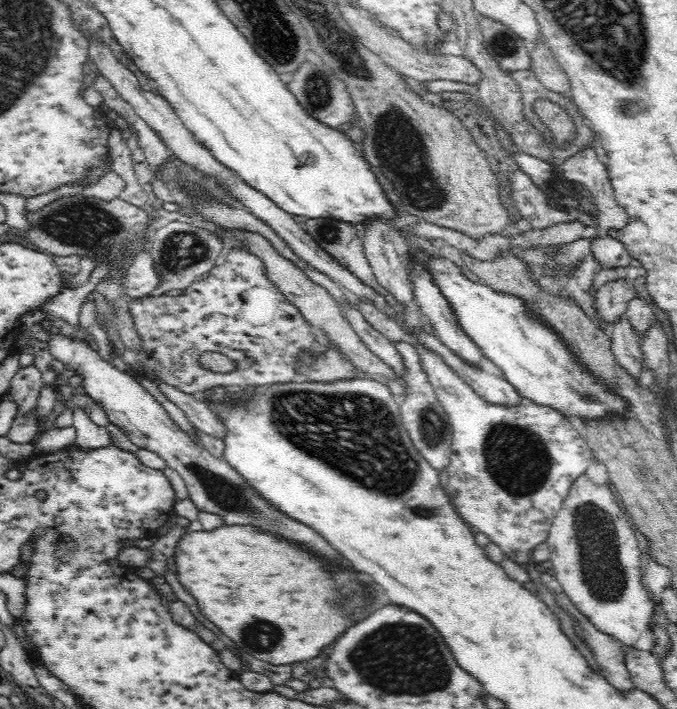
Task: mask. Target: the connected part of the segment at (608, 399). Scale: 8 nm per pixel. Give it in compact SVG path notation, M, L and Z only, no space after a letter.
M436 260L427 265L428 270L432 272L436 284L440 287L444 296L450 301L452 310L458 317L460 325L476 346L482 349L483 354L491 359L496 366L502 370L504 379L517 389L519 395L526 395L536 399L541 404L548 404L556 408L564 415L566 412L577 414L577 416L598 416L604 414L610 408L622 408L622 401L619 398L613 398L601 390L590 377L586 377L570 359L570 355L564 351L564 346L545 326L529 320L523 310L521 302L516 296L508 296L494 292L481 284L470 282L457 273L457 270L450 262L445 260Z

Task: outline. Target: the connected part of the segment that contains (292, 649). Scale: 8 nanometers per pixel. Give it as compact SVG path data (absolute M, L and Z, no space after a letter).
M223 521L220 526L216 526L212 530L186 530L180 535L173 556L175 556L179 582L197 600L202 614L235 642L237 650L247 651L254 657L272 664L292 664L317 656L322 651L323 646L327 645L342 629L352 626L352 620L356 621L360 614L364 614L372 604L376 604L376 598L370 592L368 584L362 582L358 578L358 574L348 564L344 564L338 558L326 558L324 554L310 548L306 542L290 540L282 534L272 532L272 529L266 530L262 525L256 525L256 523Z

